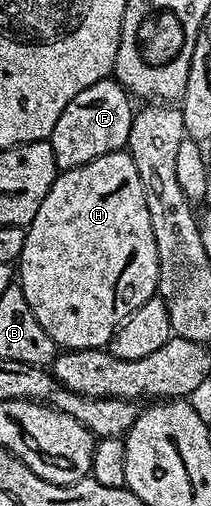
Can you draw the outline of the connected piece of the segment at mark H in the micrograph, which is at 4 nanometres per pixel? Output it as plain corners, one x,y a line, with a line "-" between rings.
129,150
113,151
104,157
96,157
96,161
88,161
79,167
63,171
54,178
52,189
48,189
48,197
40,201
40,209
36,209
36,217
32,217
26,228
24,249
16,264
16,283
24,293
24,301
28,301
36,321
40,321
44,333
52,337
59,348
71,351
88,351
102,349
113,339
115,331
122,322
144,301
155,298
158,290
158,254
156,253
156,237
152,233
152,221
148,221
148,205
144,197
144,185
140,185
140,173
136,173
136,161

